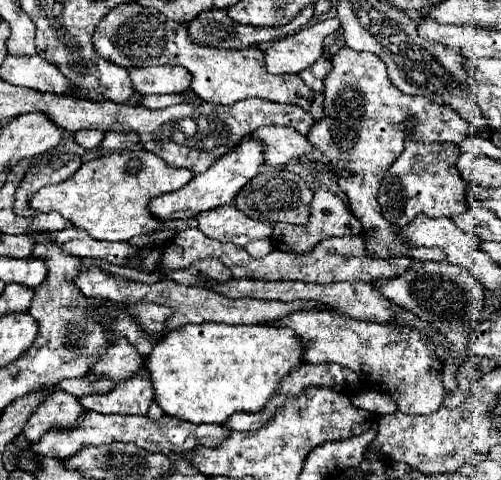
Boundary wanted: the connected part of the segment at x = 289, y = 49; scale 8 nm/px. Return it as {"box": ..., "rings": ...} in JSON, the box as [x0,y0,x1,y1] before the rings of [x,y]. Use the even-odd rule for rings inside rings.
{"box":[264,18,340,74],"rings":[[[336,18],[316,22],[288,34],[276,42],[270,42],[264,50],[264,62],[270,74],[298,74],[304,68],[312,66],[320,58],[322,40],[328,34],[340,30],[340,22]]]}

